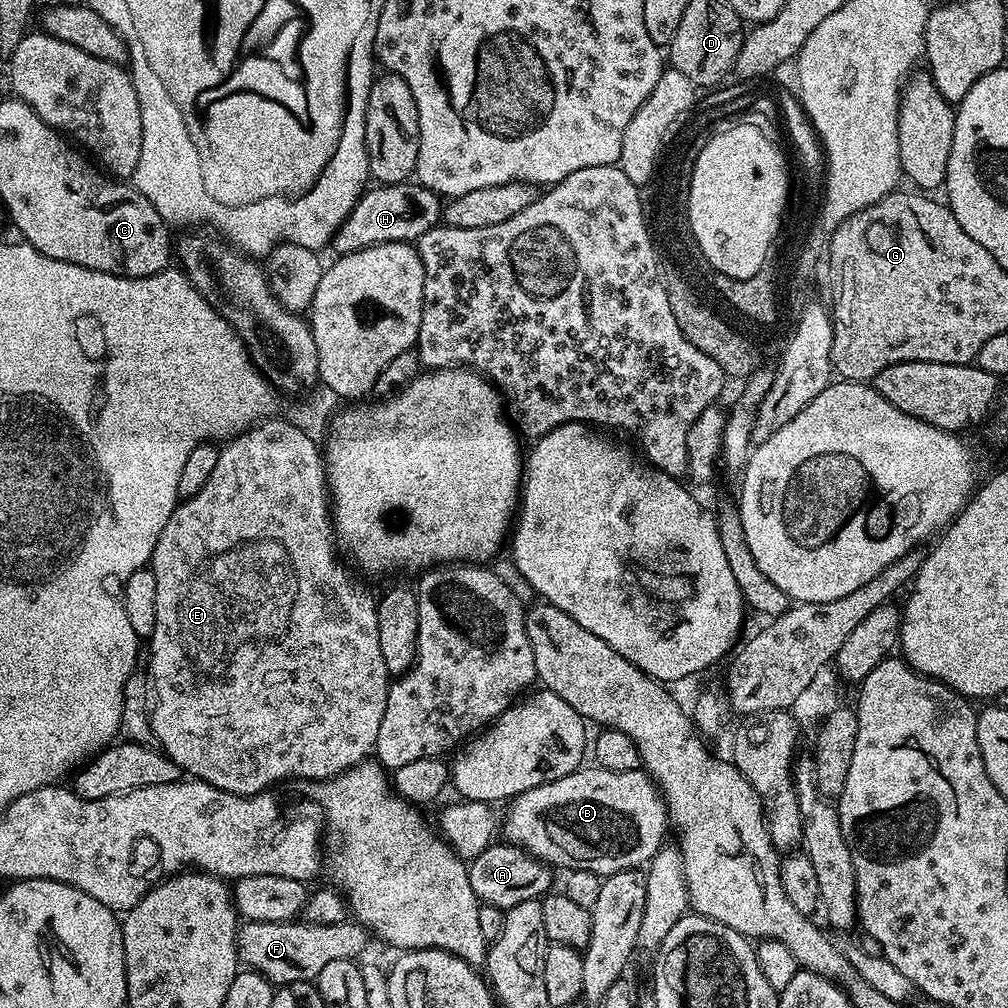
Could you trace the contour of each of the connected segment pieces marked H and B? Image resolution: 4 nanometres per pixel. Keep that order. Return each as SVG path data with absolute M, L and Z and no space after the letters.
M415 182L372 186L361 196L354 210L350 210L346 222L338 226L331 247L343 254L386 242L415 242L426 230L437 227L441 220L442 197L426 186Z
M581 766L554 782L531 788L515 797L507 805L508 817L505 815L502 820L503 835L508 835L505 836L507 843L537 856L543 864L556 870L590 870L603 878L627 868L643 869L660 851L665 843L664 835L670 832L668 808L655 780L643 770L619 772L599 766L588 767Z

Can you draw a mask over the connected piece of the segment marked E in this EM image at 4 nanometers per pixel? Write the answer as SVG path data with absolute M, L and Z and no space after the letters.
M269 418L262 420L259 424L252 425L251 428L232 437L220 448L218 463L214 465L214 470L210 473L210 479L206 481L206 486L198 490L188 500L180 500L176 509L170 514L170 522L162 526L162 534L158 534L158 542L152 551L150 567L154 574L155 597L154 597L154 630L150 637L152 645L148 648L147 671L150 673L150 692L154 699L150 704L150 715L152 717L152 729L156 735L157 745L162 749L165 756L170 757L181 770L193 780L201 780L218 790L226 790L235 796L259 796L267 793L271 784L276 784L279 780L312 780L311 782L323 782L344 772L348 768L353 768L355 764L369 759L373 755L376 739L378 738L378 726L382 726L382 714L386 714L386 698L388 697L388 686L390 677L386 670L386 662L382 658L382 650L378 643L378 614L376 606L377 597L371 596L360 584L352 581L352 576L336 561L338 544L334 539L334 529L332 526L332 513L330 511L330 489L328 478L324 475L324 458L318 444L307 437L291 419Z

